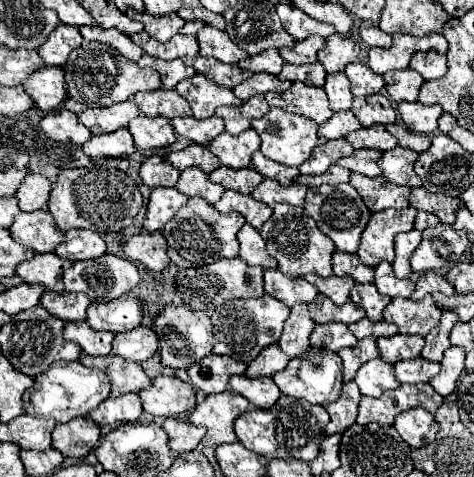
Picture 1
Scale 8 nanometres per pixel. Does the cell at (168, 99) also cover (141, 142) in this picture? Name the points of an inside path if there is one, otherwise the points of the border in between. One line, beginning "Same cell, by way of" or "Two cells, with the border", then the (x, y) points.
Two cells, with the border (141, 113), (151, 116), (152, 118), (155, 118), (156, 116), (165, 116), (166, 118), (169, 118), (171, 121)

